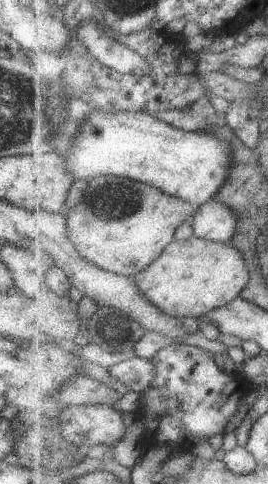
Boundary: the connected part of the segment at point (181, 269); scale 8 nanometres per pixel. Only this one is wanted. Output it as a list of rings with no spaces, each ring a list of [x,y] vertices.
[[[193,235],[186,241],[174,241],[155,263],[134,277],[142,294],[164,314],[174,318],[205,319],[211,312],[228,306],[240,298],[250,284],[250,275],[245,256],[234,245],[210,242]]]

